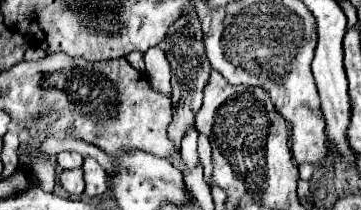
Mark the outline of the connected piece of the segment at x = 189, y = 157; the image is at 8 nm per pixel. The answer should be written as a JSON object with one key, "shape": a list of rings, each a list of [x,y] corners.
{"shape":[[[190,129],[186,133],[186,139],[182,139],[180,157],[182,157],[188,171],[192,171],[192,169],[196,169],[200,165],[200,157],[198,157],[198,151],[196,151],[196,137],[198,137],[198,131]]]}

